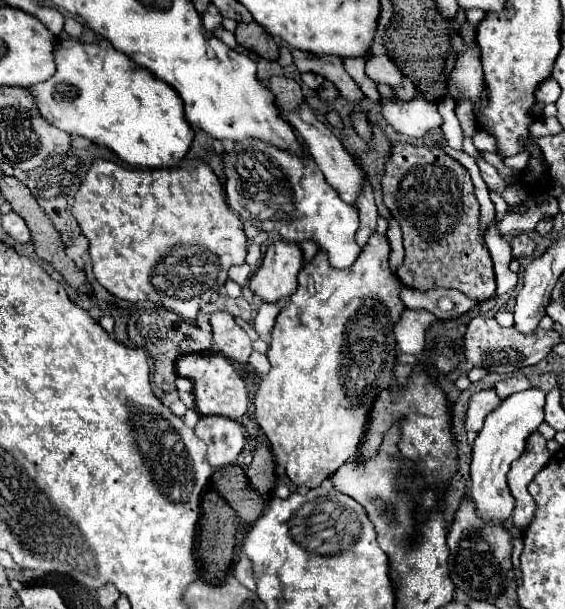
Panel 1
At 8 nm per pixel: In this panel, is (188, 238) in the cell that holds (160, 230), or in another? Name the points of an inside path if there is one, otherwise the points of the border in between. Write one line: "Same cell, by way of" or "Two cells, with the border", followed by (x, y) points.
Same cell, by way of (165, 240)

